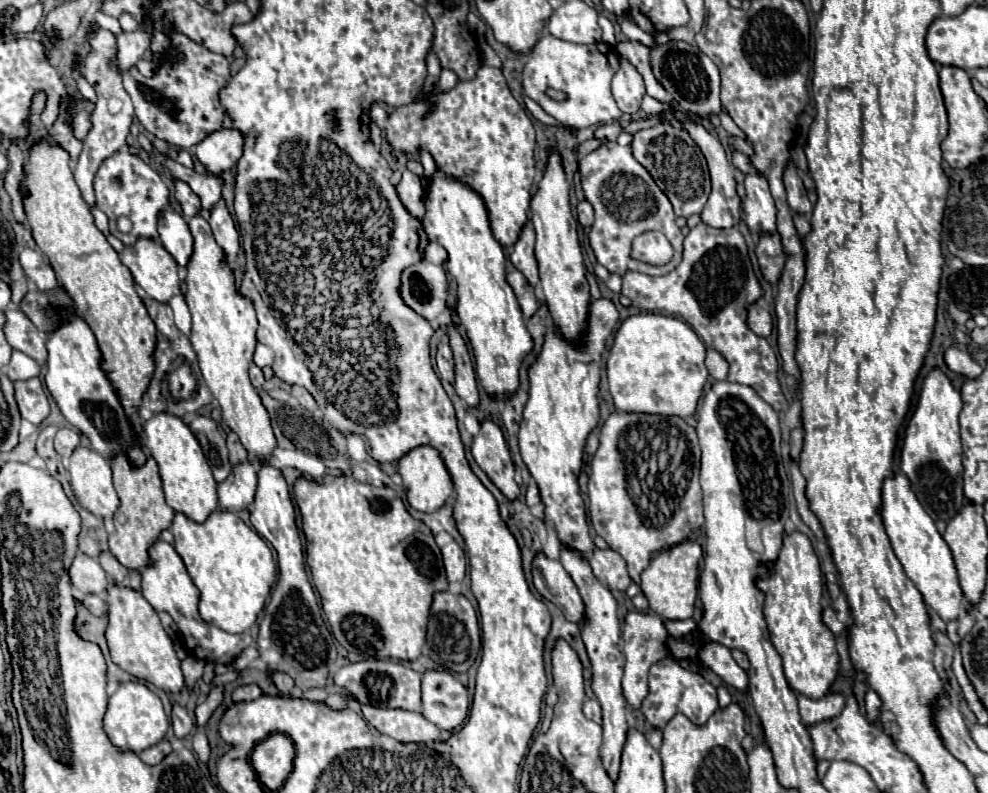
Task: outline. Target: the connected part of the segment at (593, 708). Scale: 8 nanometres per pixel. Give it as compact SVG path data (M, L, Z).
M585 699L583 713L585 713L587 719L591 719L595 723L601 723L601 705L599 705L597 699Z

